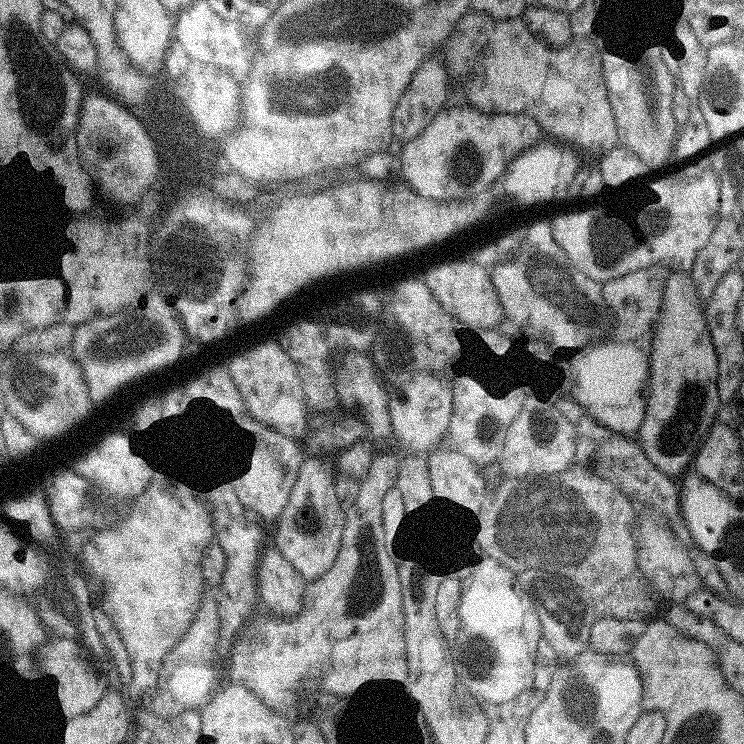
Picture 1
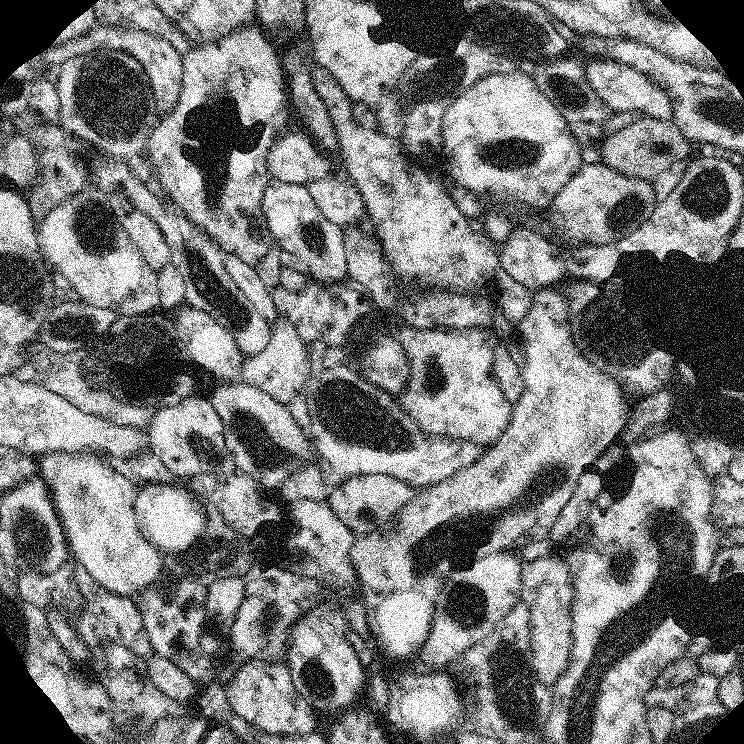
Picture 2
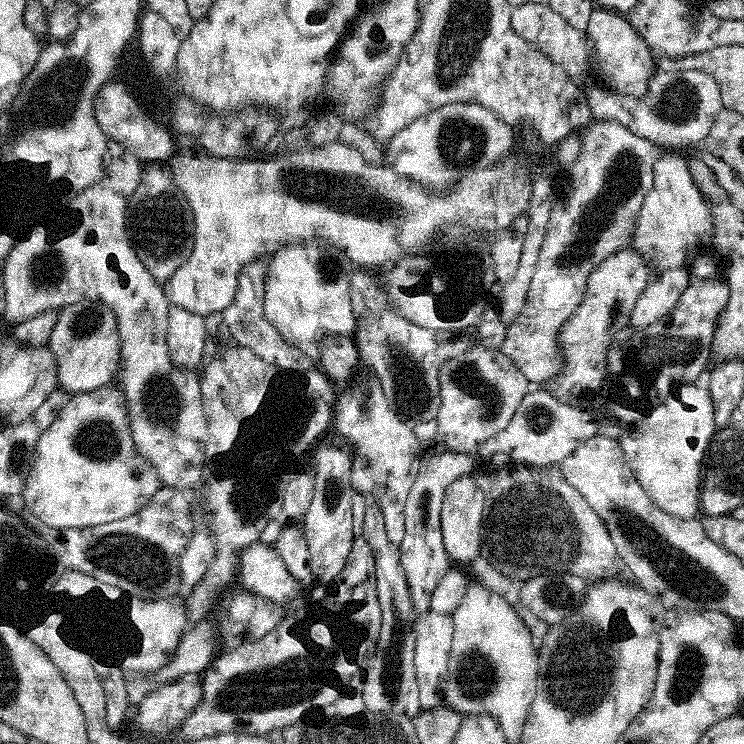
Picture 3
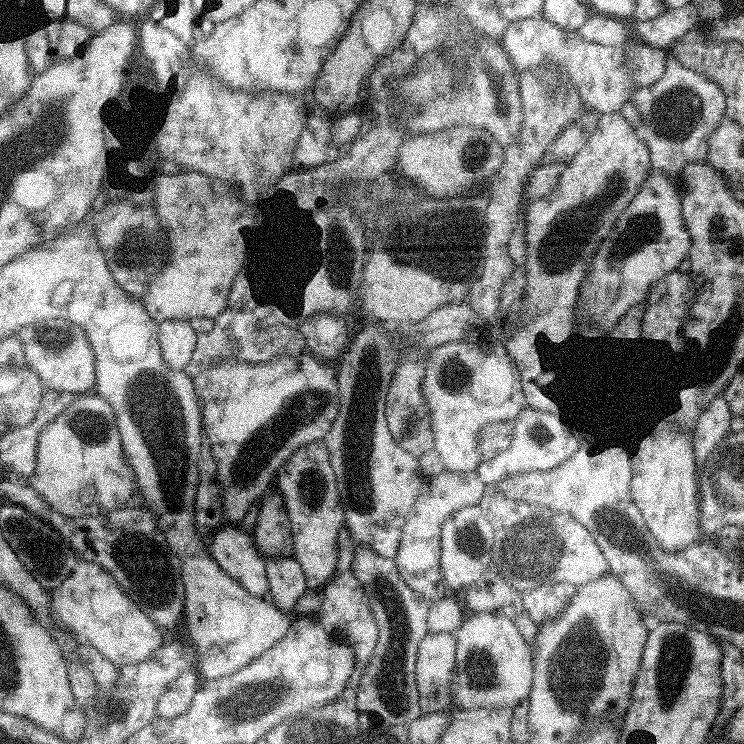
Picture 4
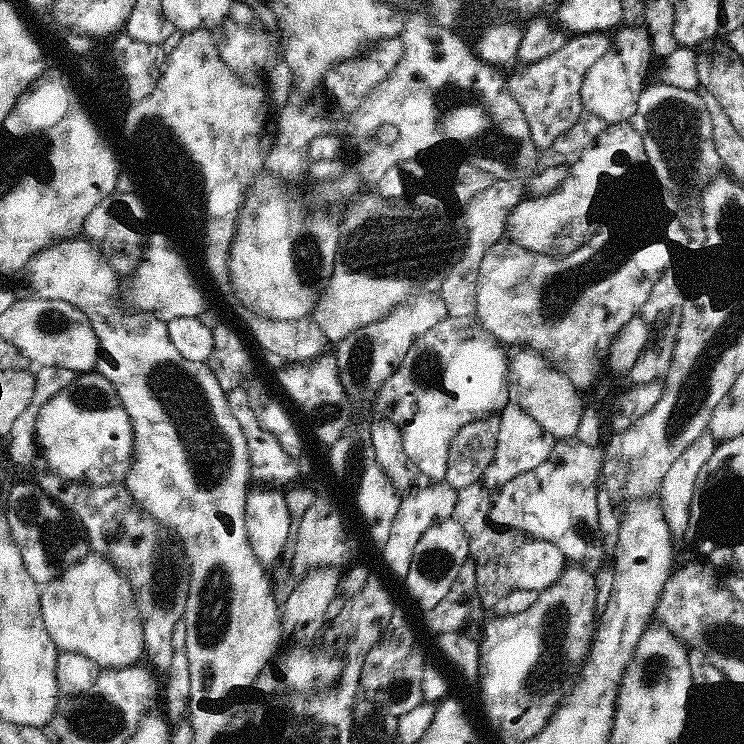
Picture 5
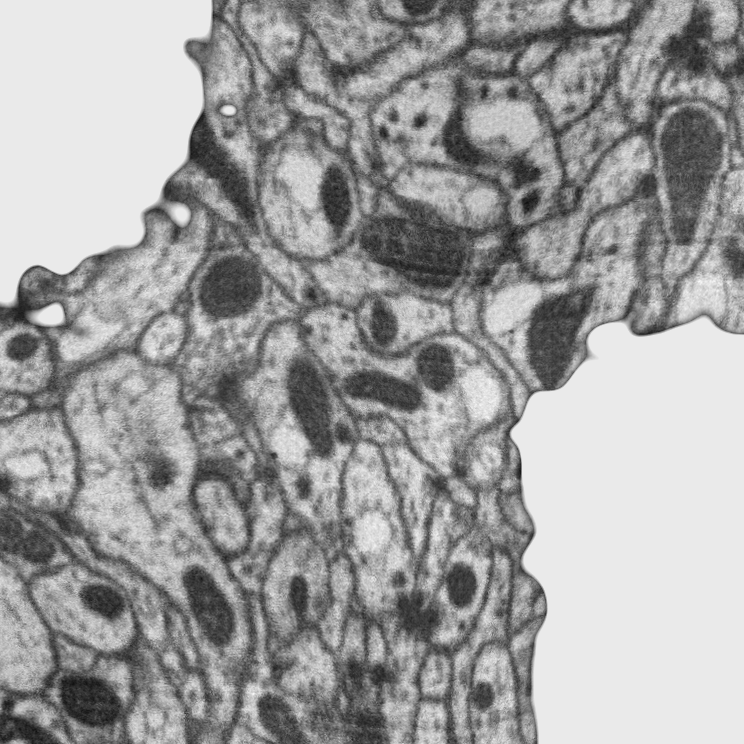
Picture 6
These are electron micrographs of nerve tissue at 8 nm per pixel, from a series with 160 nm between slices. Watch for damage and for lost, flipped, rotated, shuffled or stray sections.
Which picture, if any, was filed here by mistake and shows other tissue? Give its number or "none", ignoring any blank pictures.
none

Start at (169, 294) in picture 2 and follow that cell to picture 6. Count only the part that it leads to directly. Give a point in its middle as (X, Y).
(436, 681)

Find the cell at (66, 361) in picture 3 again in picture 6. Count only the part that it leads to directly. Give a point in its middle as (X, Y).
(9, 354)

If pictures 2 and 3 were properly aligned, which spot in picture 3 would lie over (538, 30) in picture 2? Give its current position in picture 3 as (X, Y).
(0, 530)

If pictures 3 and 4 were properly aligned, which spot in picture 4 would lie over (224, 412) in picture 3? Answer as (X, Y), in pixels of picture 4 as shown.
(213, 412)

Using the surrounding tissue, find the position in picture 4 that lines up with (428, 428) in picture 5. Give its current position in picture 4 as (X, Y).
(439, 423)

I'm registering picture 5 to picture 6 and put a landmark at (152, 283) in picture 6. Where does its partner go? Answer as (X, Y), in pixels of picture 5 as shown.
(167, 283)

